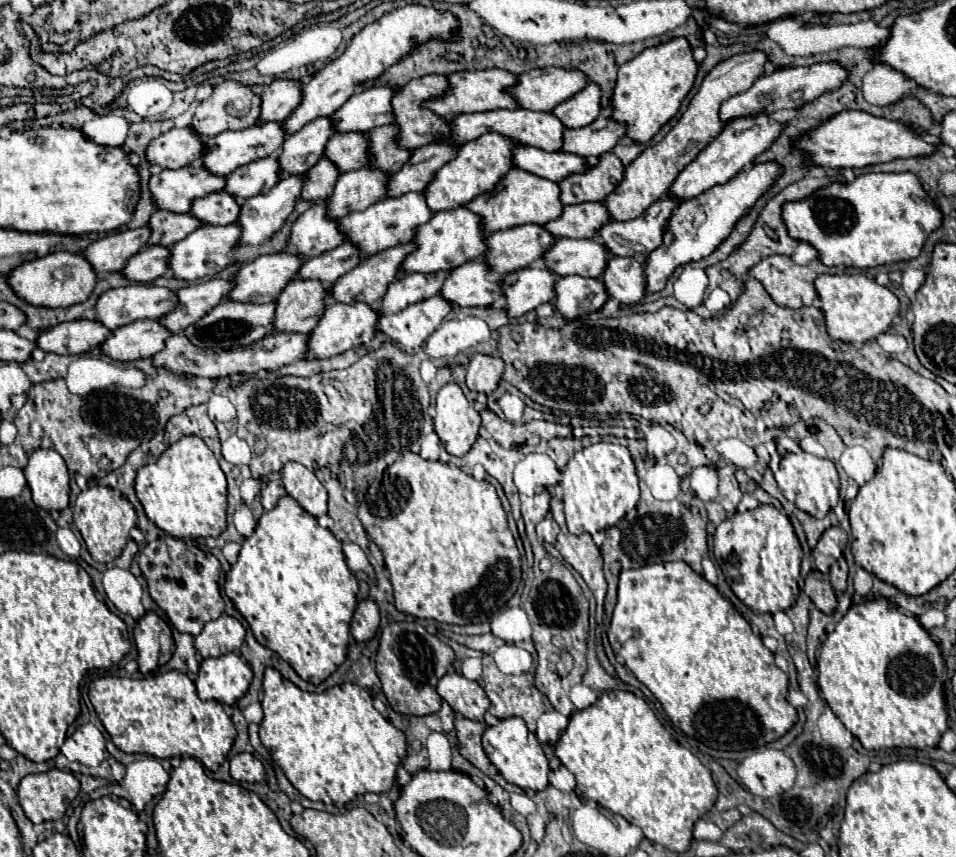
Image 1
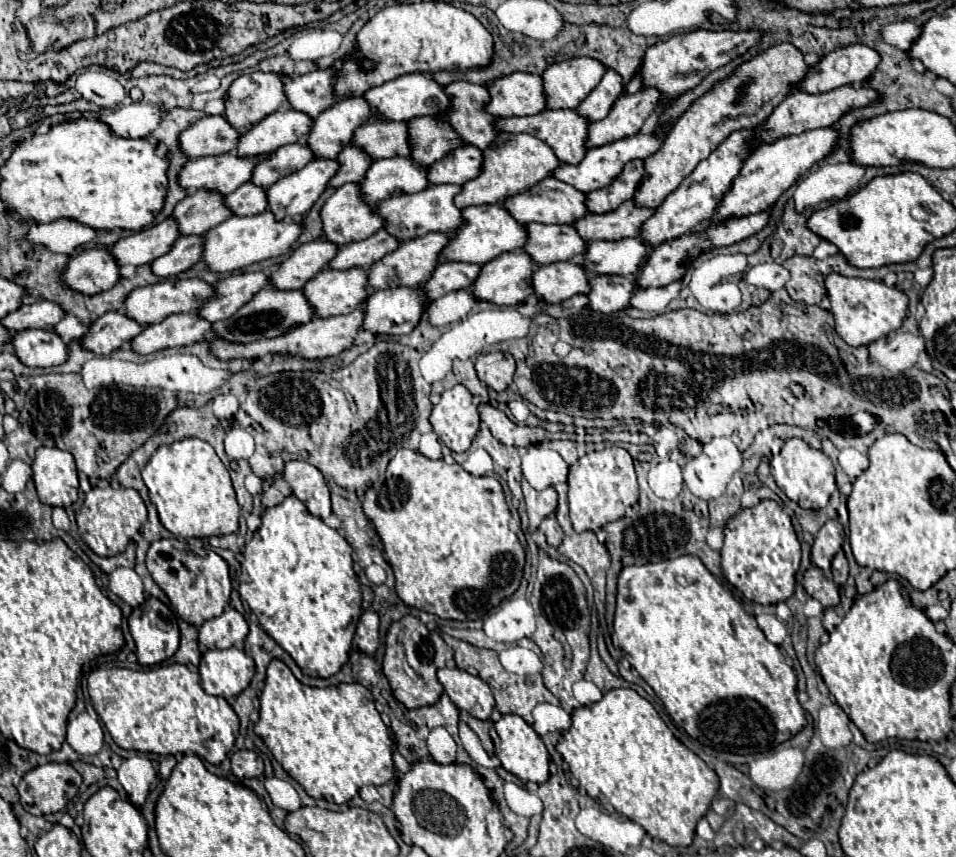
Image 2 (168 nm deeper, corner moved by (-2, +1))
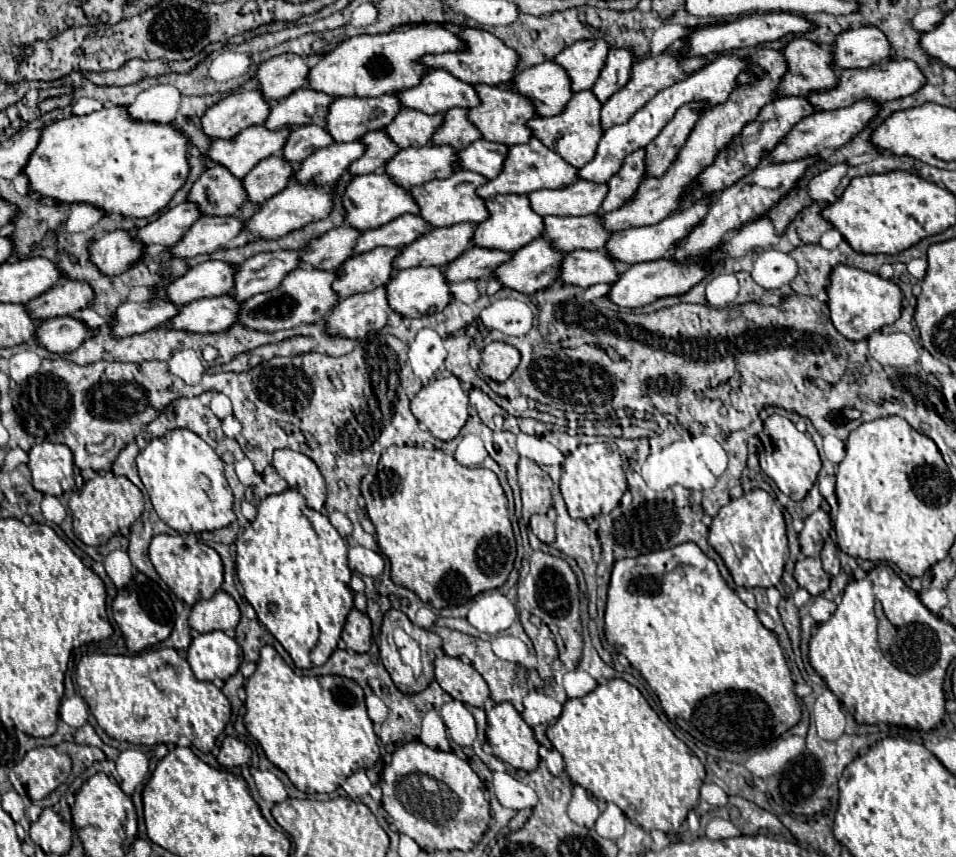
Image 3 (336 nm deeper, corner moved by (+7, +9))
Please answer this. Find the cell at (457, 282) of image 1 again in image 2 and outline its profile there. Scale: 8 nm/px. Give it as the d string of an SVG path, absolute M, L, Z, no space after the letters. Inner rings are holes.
M526 250L506 252L482 266L478 280L474 282L474 294L476 298L498 306L522 304L534 294L530 286L530 274L534 274L534 270L536 264Z

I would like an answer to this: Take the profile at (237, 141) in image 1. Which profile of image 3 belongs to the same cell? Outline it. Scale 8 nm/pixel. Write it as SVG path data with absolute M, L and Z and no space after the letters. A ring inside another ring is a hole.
M301 88L289 94L287 98L275 102L271 106L271 112L265 120L267 130L283 130L283 128L295 128L303 124L317 124L323 122L325 110L329 108L329 98L327 94L317 94L315 90Z

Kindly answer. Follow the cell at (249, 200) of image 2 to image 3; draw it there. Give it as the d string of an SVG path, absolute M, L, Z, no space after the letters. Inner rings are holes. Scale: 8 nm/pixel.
M281 156L261 160L241 182L247 192L247 202L261 204L281 192L293 178L293 166Z

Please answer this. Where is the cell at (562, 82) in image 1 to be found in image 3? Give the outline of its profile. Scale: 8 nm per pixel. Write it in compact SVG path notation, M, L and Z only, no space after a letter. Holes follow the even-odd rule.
M575 42L557 54L553 62L557 62L567 72L573 92L591 90L605 64L607 50L609 46L605 46L605 42Z

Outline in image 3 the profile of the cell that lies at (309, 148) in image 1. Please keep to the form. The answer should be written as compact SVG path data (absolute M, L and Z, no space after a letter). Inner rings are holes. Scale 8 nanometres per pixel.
M383 94L377 98L335 98L325 116L325 130L335 142L353 142L369 130L385 128L397 114L397 98Z

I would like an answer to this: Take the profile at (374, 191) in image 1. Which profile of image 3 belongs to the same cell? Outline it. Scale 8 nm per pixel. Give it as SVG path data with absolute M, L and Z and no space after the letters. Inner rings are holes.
M427 144L423 148L399 150L385 164L385 172L393 182L397 182L397 186L409 190L435 178L447 178L455 172L455 160L457 156L451 146Z

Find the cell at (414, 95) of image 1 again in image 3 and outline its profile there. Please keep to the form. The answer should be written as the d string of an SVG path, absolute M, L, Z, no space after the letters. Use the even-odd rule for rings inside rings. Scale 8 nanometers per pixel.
M473 84L473 88L477 90L481 104L475 108L469 108L467 118L481 132L485 140L509 146L517 142L527 142L531 138L531 130L525 126L525 122L535 116L535 110L533 110L533 104L525 96L513 90L501 90L499 86L487 86L487 84Z

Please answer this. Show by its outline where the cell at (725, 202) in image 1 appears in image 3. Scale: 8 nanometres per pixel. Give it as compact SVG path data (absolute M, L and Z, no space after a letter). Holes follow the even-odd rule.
M855 102L853 106L847 106L847 108L841 108L841 110L815 112L811 116L803 118L801 122L797 122L797 126L793 126L793 130L789 130L789 134L775 148L771 148L767 152L767 160L771 164L795 162L795 160L803 160L803 158L815 158L823 150L829 150L829 148L837 150L837 148L845 146L875 116L873 106L877 106L877 102Z

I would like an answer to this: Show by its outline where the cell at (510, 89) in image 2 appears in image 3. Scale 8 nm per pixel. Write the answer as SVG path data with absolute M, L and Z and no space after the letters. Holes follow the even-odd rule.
M543 62L521 70L511 80L511 88L529 98L539 116L559 114L561 106L573 96L569 76L555 62Z

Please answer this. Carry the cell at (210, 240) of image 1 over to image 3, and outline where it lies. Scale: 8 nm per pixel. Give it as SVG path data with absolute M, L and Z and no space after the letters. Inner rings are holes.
M289 182L287 188L283 188L273 198L265 200L259 210L245 222L245 230L253 236L265 238L265 240L277 240L293 230L299 230L301 226L325 218L333 206L333 188L321 188L321 186L301 186L297 182Z

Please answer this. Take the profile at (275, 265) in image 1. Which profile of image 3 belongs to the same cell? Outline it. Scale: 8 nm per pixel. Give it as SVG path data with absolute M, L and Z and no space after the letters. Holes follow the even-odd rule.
M351 226L333 228L307 242L307 246L301 250L301 262L311 264L317 270L335 270L351 256L357 238L359 230L353 230Z

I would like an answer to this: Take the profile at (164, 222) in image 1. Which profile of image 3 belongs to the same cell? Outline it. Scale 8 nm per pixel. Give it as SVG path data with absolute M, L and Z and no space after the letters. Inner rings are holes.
M213 166L213 168L207 168L199 176L199 180L191 186L187 200L193 202L197 210L205 216L233 216L245 202L245 190L241 190L239 178L233 178L223 166Z

